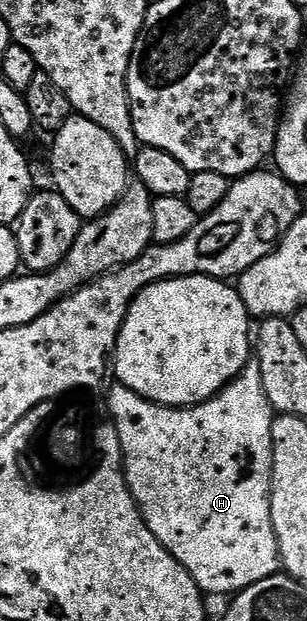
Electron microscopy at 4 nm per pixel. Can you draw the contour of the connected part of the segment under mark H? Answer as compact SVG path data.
M256 360L247 362L241 374L213 398L209 398L206 402L199 402L197 406L185 408L160 406L156 402L142 398L124 385L114 384L114 387L112 386L109 387L111 390L108 414L112 419L113 426L118 430L118 439L122 449L122 469L126 472L126 483L130 489L130 495L134 498L134 503L137 504L142 519L146 522L146 527L154 533L156 540L160 540L160 544L164 544L166 551L190 573L192 580L196 580L196 584L202 589L203 595L226 594L225 596L233 596L238 591L248 588L268 576L279 573L278 541L276 540L276 528L272 528L272 504L270 503L270 485L274 475L272 426L276 411L270 405L268 396L264 392L264 380L260 372L260 364Z

